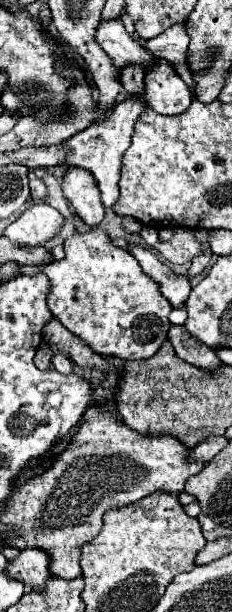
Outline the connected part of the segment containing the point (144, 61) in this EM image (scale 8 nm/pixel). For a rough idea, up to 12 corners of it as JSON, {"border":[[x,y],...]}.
{"border":[[122,19],[100,21],[96,43],[118,69],[148,67],[154,57],[124,29]]}

